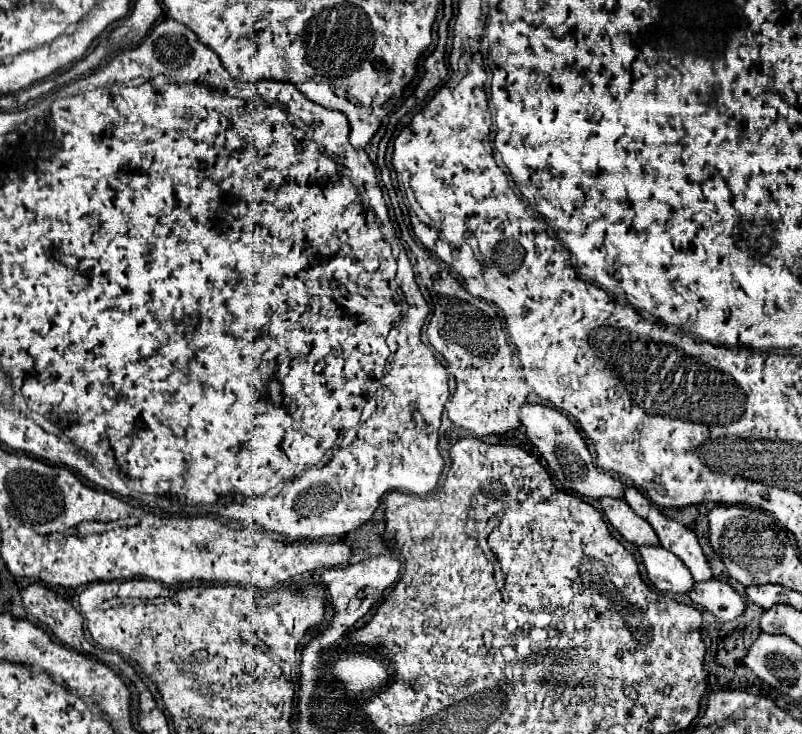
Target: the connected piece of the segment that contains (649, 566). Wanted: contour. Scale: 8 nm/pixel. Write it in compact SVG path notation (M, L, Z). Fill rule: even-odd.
M641 546L639 554L643 558L647 576L657 590L687 594L689 588L693 588L695 582L691 572L673 552L665 550L663 546Z

